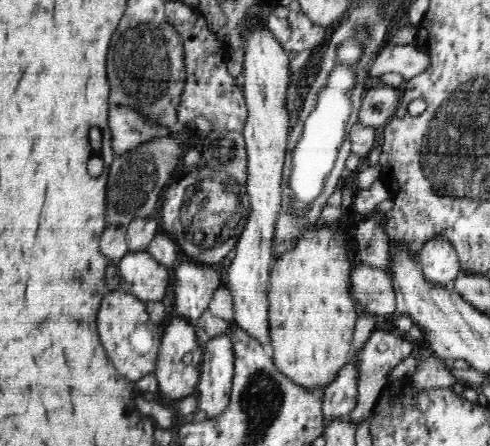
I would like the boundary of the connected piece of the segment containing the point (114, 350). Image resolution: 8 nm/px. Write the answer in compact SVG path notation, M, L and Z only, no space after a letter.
M119 288L107 292L102 300L99 318L97 318L101 344L105 346L105 352L113 362L113 366L119 370L119 374L136 383L143 376L156 370L163 330L150 319L145 303L131 293Z

